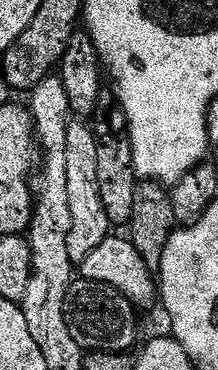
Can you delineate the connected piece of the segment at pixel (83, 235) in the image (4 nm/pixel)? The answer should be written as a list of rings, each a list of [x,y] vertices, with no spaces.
[[[84,121],[69,122],[66,129],[66,193],[70,193],[70,237],[66,237],[66,249],[70,249],[72,264],[79,265],[110,234],[102,193],[98,189],[98,145],[91,126]]]

